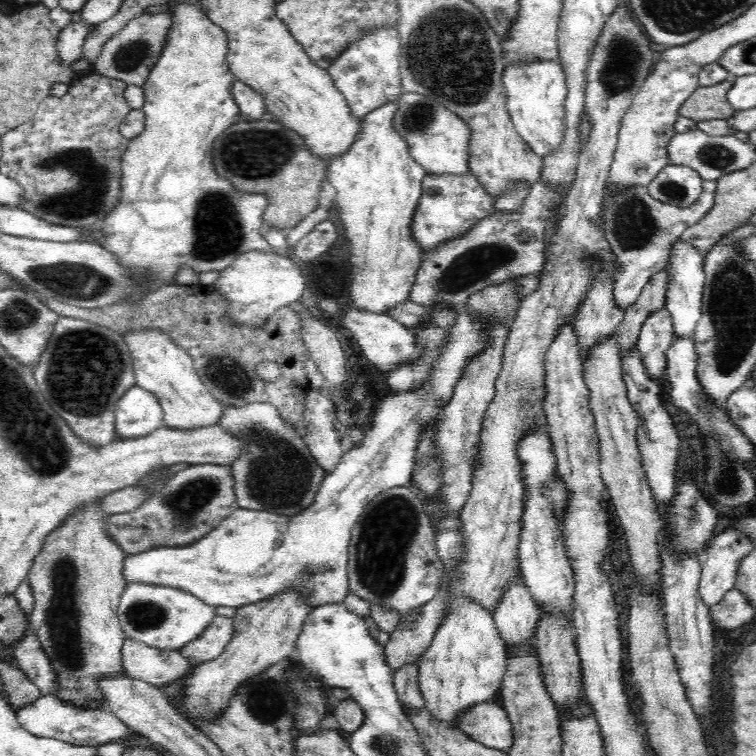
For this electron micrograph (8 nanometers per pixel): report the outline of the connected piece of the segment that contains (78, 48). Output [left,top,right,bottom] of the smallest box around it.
[56,18,89,67]

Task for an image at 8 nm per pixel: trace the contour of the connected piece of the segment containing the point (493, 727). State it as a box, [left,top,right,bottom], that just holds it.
[458,701,514,755]

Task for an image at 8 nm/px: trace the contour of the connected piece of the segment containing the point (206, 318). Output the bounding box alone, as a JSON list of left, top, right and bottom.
[25,283,311,429]

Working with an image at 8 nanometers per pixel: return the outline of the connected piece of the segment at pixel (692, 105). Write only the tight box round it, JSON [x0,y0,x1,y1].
[680,74,737,122]

